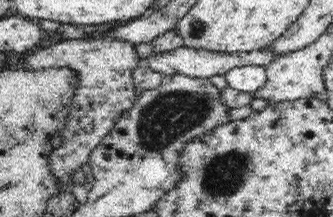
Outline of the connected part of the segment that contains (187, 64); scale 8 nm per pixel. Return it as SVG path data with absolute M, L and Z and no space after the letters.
M265 47L248 52L207 52L207 50L190 50L178 48L168 54L151 55L146 63L157 72L165 74L188 74L190 76L225 75L228 70L240 66L270 65L280 53L274 48Z

